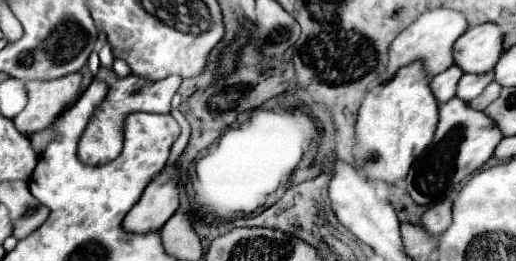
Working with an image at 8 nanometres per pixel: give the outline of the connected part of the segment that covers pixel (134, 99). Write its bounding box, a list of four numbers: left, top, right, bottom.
[78,67,182,165]

